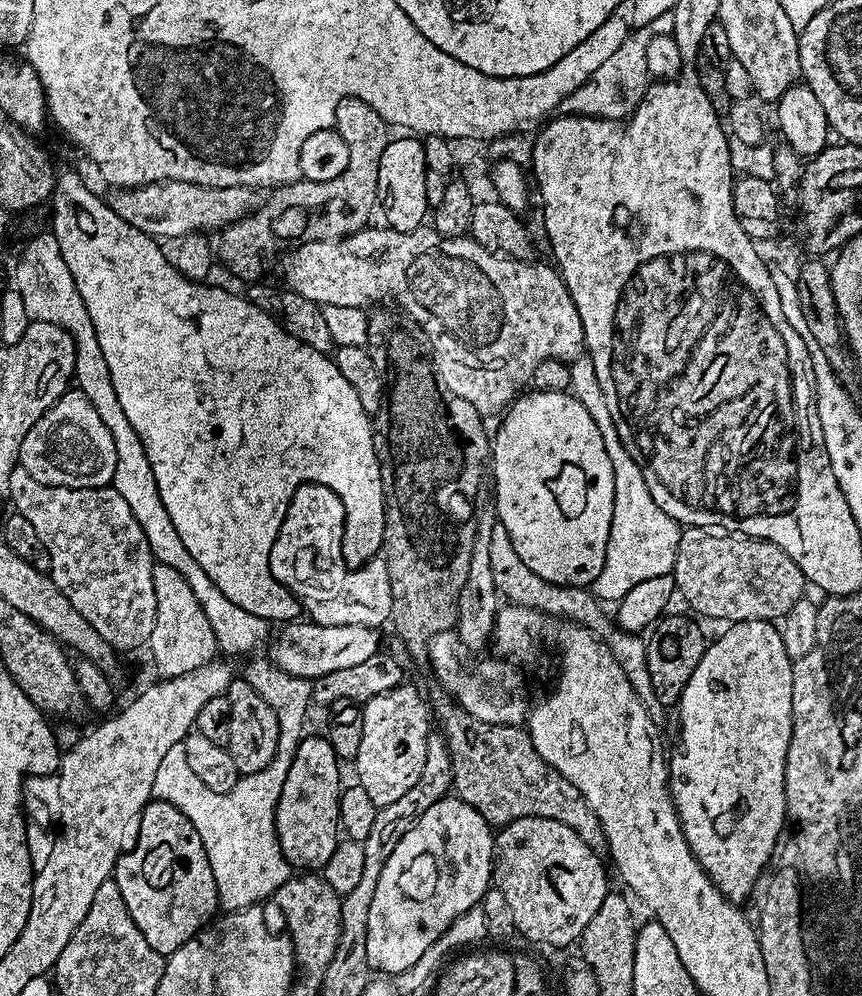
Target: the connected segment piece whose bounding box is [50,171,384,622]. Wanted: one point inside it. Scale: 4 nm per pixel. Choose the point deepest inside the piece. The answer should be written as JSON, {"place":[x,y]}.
{"place":[234,411]}

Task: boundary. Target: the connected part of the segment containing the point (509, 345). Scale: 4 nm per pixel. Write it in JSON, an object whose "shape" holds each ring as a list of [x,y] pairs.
{"shape":[[[365,226],[359,232],[353,232],[352,235],[343,238],[308,238],[297,243],[293,247],[296,249],[293,250],[292,257],[284,264],[284,280],[288,283],[285,285],[291,291],[302,294],[302,298],[310,298],[310,302],[321,306],[354,306],[355,308],[367,309],[368,304],[379,302],[380,292],[384,296],[389,296],[392,300],[397,300],[401,304],[397,305],[402,309],[404,315],[420,323],[420,328],[428,336],[434,353],[436,375],[440,377],[442,382],[446,382],[446,386],[450,390],[454,390],[454,394],[458,394],[458,398],[466,398],[466,402],[470,402],[470,406],[474,406],[481,417],[489,418],[488,416],[494,415],[495,412],[497,414],[503,413],[508,405],[529,387],[534,374],[534,366],[538,366],[538,362],[546,362],[547,360],[567,360],[571,362],[579,358],[585,351],[582,318],[578,318],[578,310],[570,298],[568,288],[565,286],[559,271],[551,263],[548,263],[549,265],[532,264],[531,259],[514,260],[485,248],[477,247],[475,249],[476,264],[471,264],[470,261],[463,260],[460,256],[447,256],[440,249],[442,246],[445,247],[444,237],[438,235],[435,228],[431,226],[421,226],[412,232],[399,232],[387,226],[372,227]]]}

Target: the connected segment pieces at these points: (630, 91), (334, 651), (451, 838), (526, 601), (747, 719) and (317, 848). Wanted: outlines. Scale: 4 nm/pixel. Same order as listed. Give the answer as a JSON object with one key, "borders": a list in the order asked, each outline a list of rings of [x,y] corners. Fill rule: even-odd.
{"borders":[[[[672,11],[654,18],[654,22],[646,26],[636,28],[599,70],[594,70],[594,74],[590,74],[590,78],[586,78],[586,82],[578,86],[574,94],[570,94],[570,98],[561,102],[559,111],[569,116],[594,116],[609,122],[627,121],[638,105],[644,101],[644,95],[648,92],[650,77],[646,66],[646,46],[649,45],[652,36],[672,35],[673,30]]],[[[295,622],[283,625],[284,629],[271,641],[276,651],[274,663],[277,668],[291,676],[300,676],[309,682],[322,674],[331,674],[333,670],[343,670],[366,662],[366,658],[377,655],[380,648],[380,632],[364,625],[334,626],[322,624],[320,626],[298,626]]],[[[447,796],[430,806],[425,814],[419,818],[418,822],[407,832],[398,842],[394,850],[391,851],[390,859],[386,862],[386,866],[382,868],[382,875],[378,880],[378,887],[374,892],[374,899],[370,904],[370,915],[367,923],[367,940],[366,954],[367,962],[377,973],[391,976],[390,974],[403,975],[407,973],[410,966],[414,966],[419,958],[438,940],[438,938],[447,930],[450,925],[462,913],[477,907],[484,899],[485,893],[491,887],[494,878],[495,865],[495,833],[493,827],[486,822],[484,818],[473,807],[457,796]]],[[[497,526],[490,542],[490,562],[494,570],[494,586],[505,601],[519,604],[522,608],[530,608],[533,612],[545,614],[547,617],[564,616],[565,621],[581,624],[583,628],[589,628],[596,633],[605,644],[608,645],[610,654],[614,654],[614,662],[622,666],[622,674],[634,686],[638,698],[649,710],[661,707],[658,698],[654,694],[654,686],[650,686],[650,670],[646,666],[646,650],[648,645],[643,635],[635,632],[626,632],[617,627],[615,623],[604,613],[605,605],[592,595],[588,588],[563,588],[557,584],[546,582],[546,578],[538,578],[522,558],[514,550],[514,542],[510,542],[510,534]]],[[[742,620],[733,623],[728,634],[711,641],[705,647],[698,666],[694,666],[694,674],[690,674],[690,682],[680,695],[678,711],[680,711],[680,741],[676,749],[671,749],[668,760],[668,790],[672,793],[672,805],[676,807],[676,814],[680,818],[680,829],[684,832],[686,842],[690,850],[696,856],[696,861],[702,866],[704,873],[712,879],[712,885],[722,893],[726,899],[733,902],[741,902],[748,896],[752,883],[756,880],[760,868],[768,864],[768,855],[776,848],[780,840],[780,831],[786,828],[788,807],[786,806],[786,794],[784,793],[784,767],[786,766],[786,750],[790,744],[790,730],[792,729],[792,665],[794,661],[787,656],[786,647],[783,646],[780,637],[780,628],[775,623],[766,620]],[[740,804],[740,813],[732,824],[729,832],[719,824],[723,816],[728,816],[732,808]]],[[[305,735],[292,759],[276,807],[276,837],[282,854],[296,870],[322,870],[338,843],[340,826],[339,766],[323,735]]]]}

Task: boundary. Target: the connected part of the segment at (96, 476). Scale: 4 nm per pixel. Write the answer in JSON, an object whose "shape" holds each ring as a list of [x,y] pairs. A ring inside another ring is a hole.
{"shape":[[[69,390],[58,397],[54,406],[30,426],[30,434],[22,438],[19,465],[24,467],[31,478],[51,487],[98,488],[111,485],[114,478],[116,455],[114,454],[114,438],[110,438],[110,430],[106,430],[102,418],[98,418],[98,410],[90,406],[90,402],[78,390]]]}

